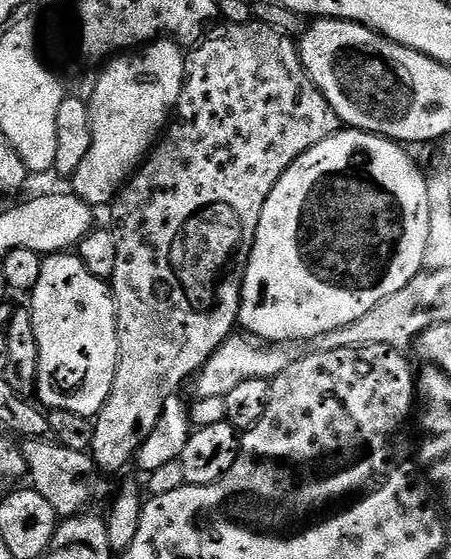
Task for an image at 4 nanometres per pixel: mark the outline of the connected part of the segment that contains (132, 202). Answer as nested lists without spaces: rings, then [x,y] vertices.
[[[255,19],[241,23],[222,23],[219,29],[213,29],[189,50],[178,108],[174,110],[164,136],[155,144],[134,176],[119,189],[108,209],[111,219],[114,220],[112,232],[116,239],[116,271],[112,278],[112,288],[118,324],[118,362],[116,379],[112,379],[112,391],[108,391],[104,407],[100,407],[98,416],[93,418],[92,443],[88,450],[98,472],[103,475],[120,472],[129,461],[131,464],[137,458],[138,448],[142,446],[144,439],[148,439],[148,435],[152,435],[152,427],[156,427],[166,400],[175,396],[186,380],[187,384],[199,369],[204,368],[211,355],[235,332],[242,302],[242,276],[246,273],[246,264],[256,239],[256,227],[260,223],[264,203],[268,203],[268,195],[272,195],[272,187],[280,183],[280,175],[284,175],[284,171],[288,171],[288,167],[292,167],[292,163],[296,163],[296,159],[300,159],[304,151],[316,147],[316,143],[324,143],[324,139],[340,129],[336,111],[332,111],[328,99],[324,99],[324,95],[306,74],[297,44],[289,36]]]

